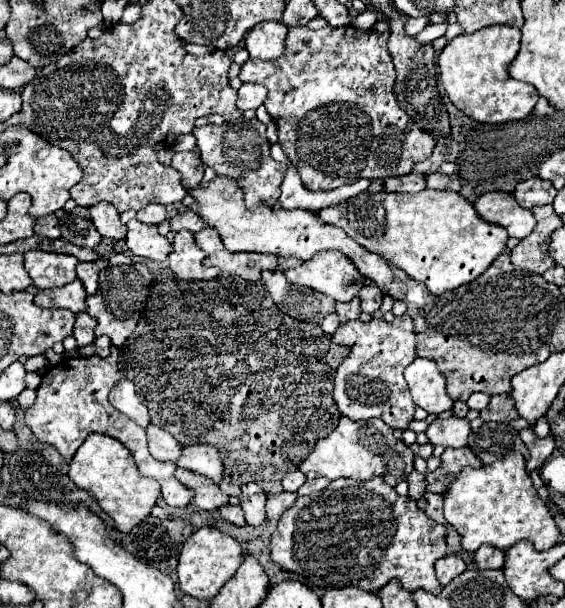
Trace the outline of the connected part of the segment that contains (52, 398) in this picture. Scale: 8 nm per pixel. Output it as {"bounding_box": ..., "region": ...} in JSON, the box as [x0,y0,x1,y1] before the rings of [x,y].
{"bounding_box":[25,346,145,466],"region":[[[115,346],[107,358],[65,358],[43,374],[43,382],[37,388],[37,400],[25,410],[25,422],[39,440],[55,446],[65,458],[71,458],[77,452],[87,434],[101,432],[125,444],[131,450],[135,464],[145,466],[145,430],[133,424],[125,414],[117,412],[107,400],[109,390],[123,378],[125,374],[119,368],[119,348]]]}

